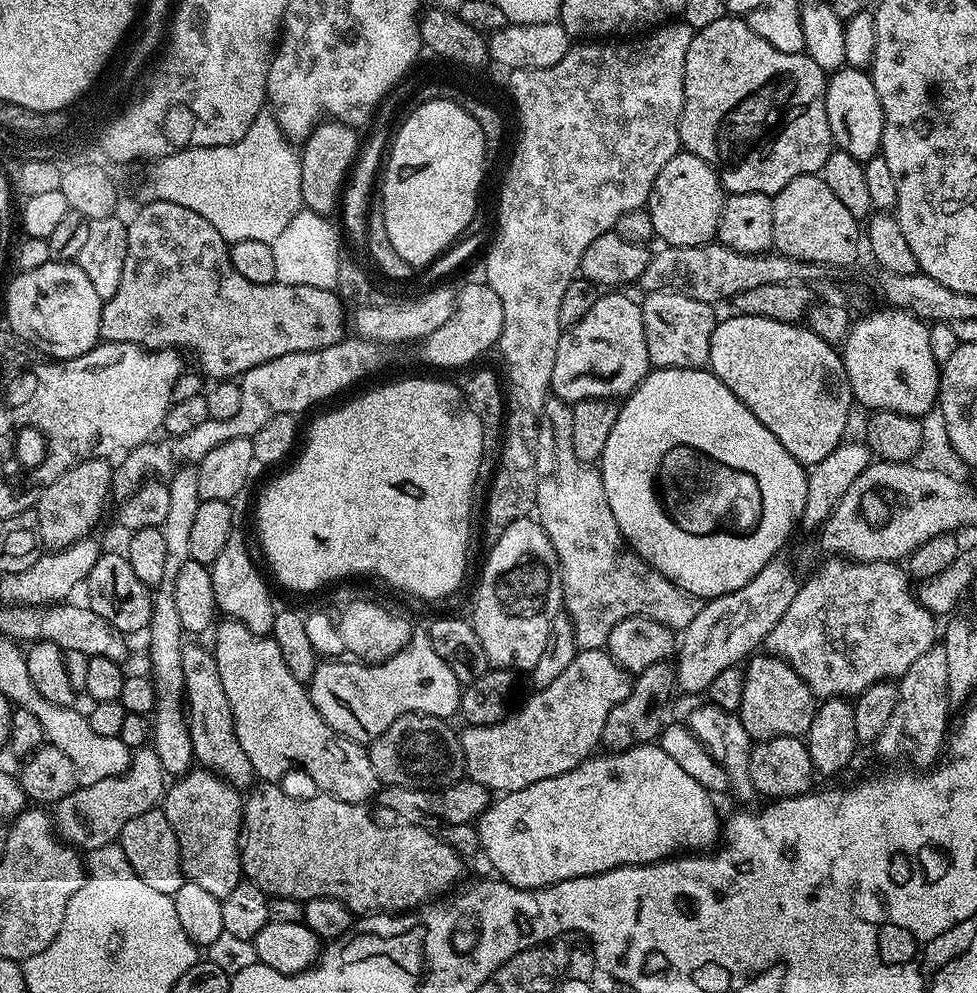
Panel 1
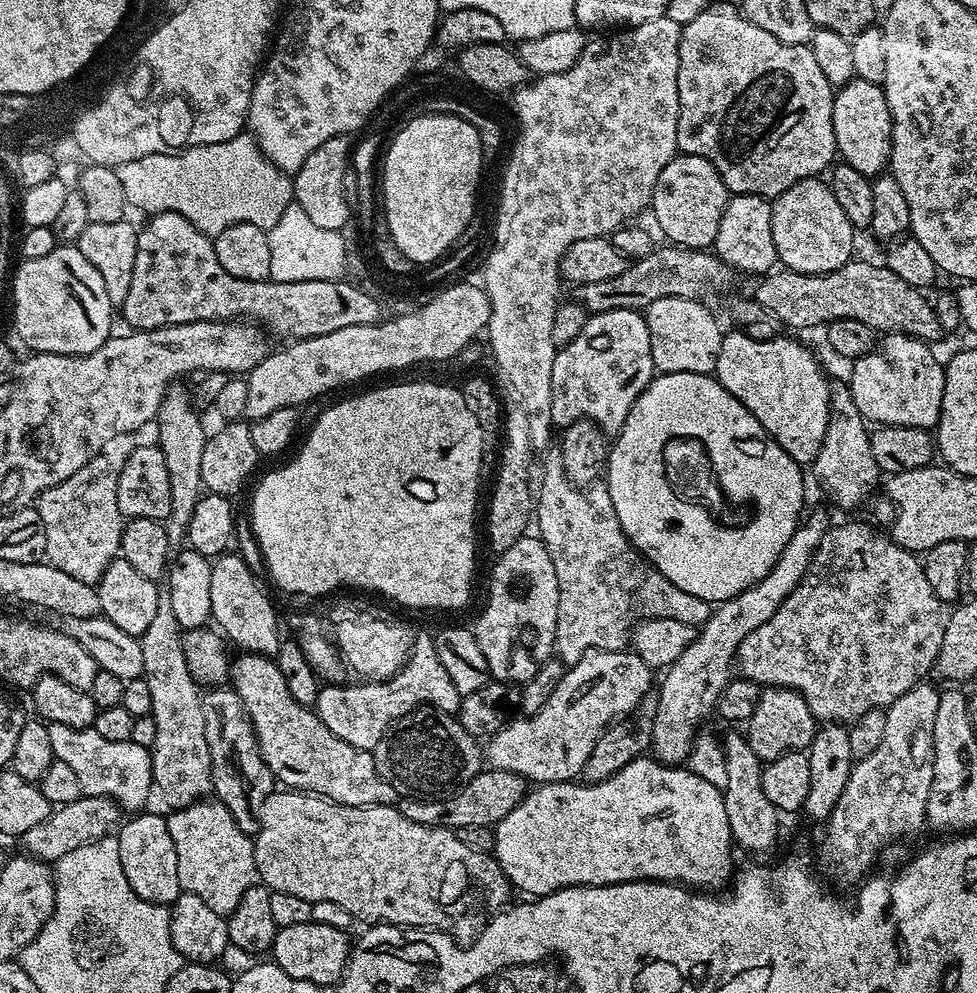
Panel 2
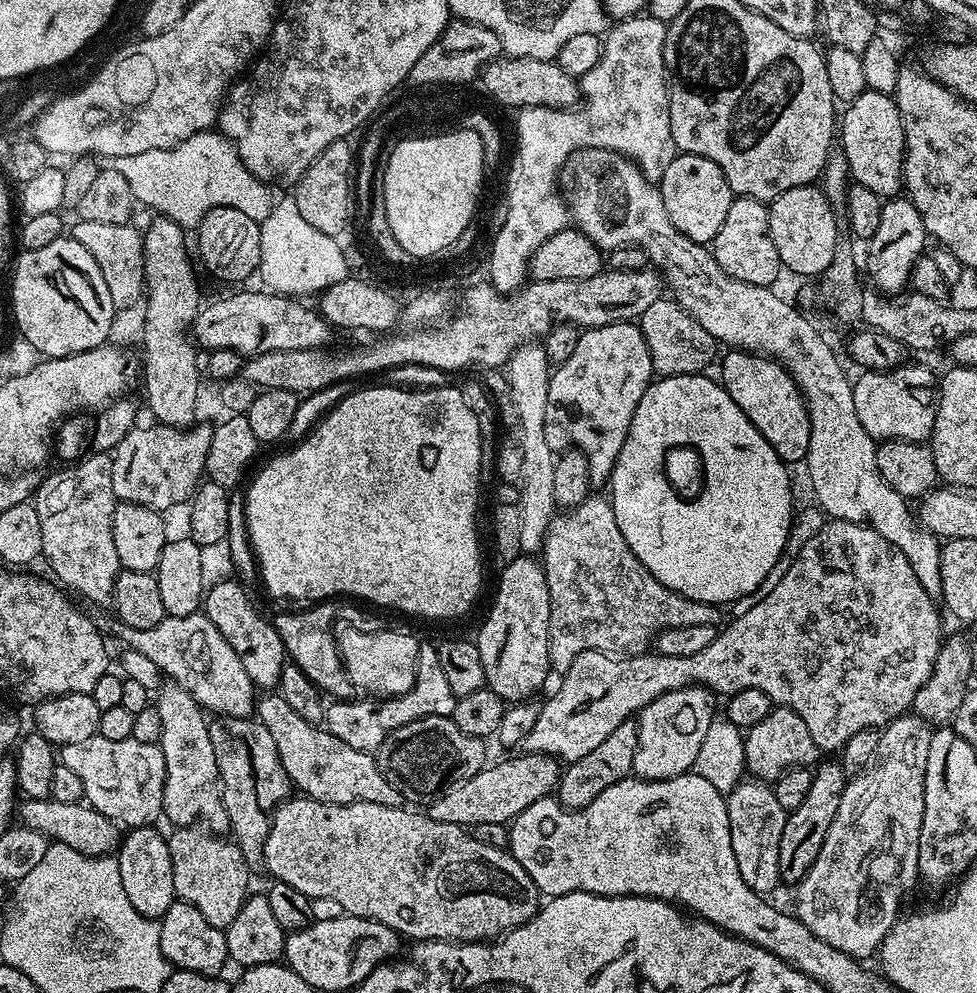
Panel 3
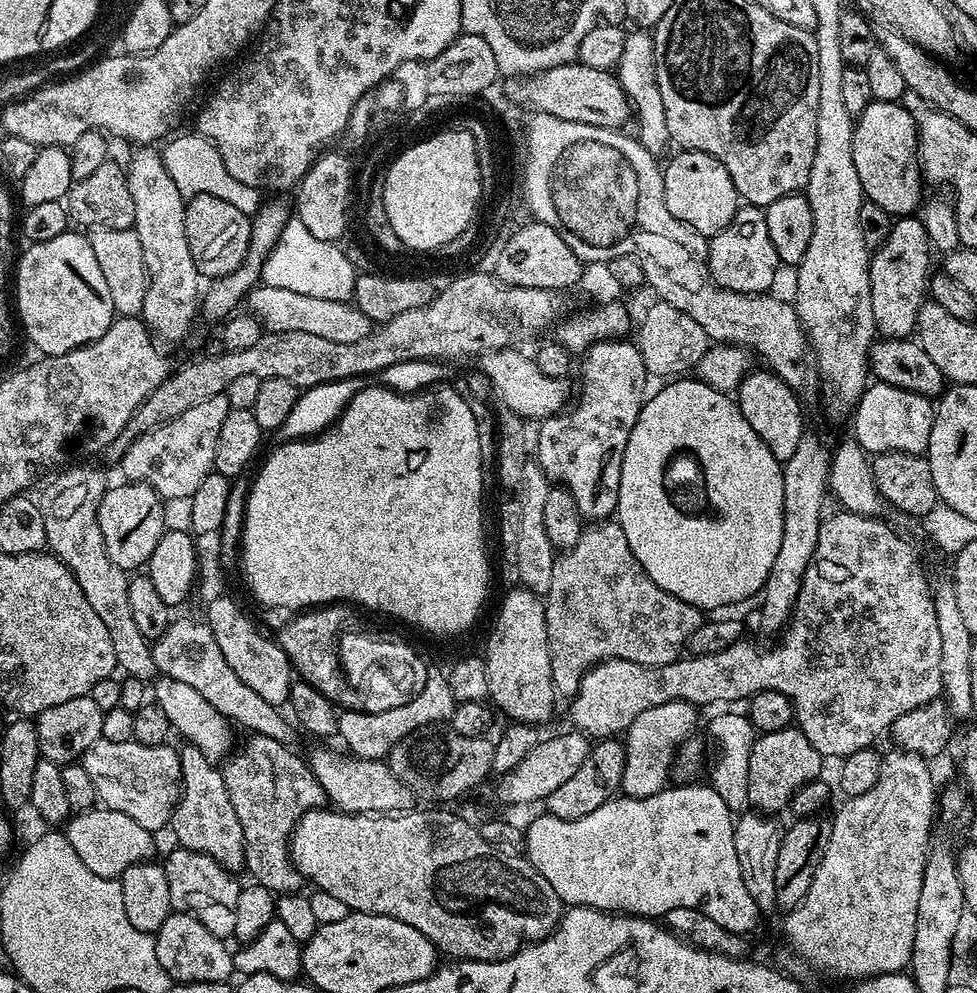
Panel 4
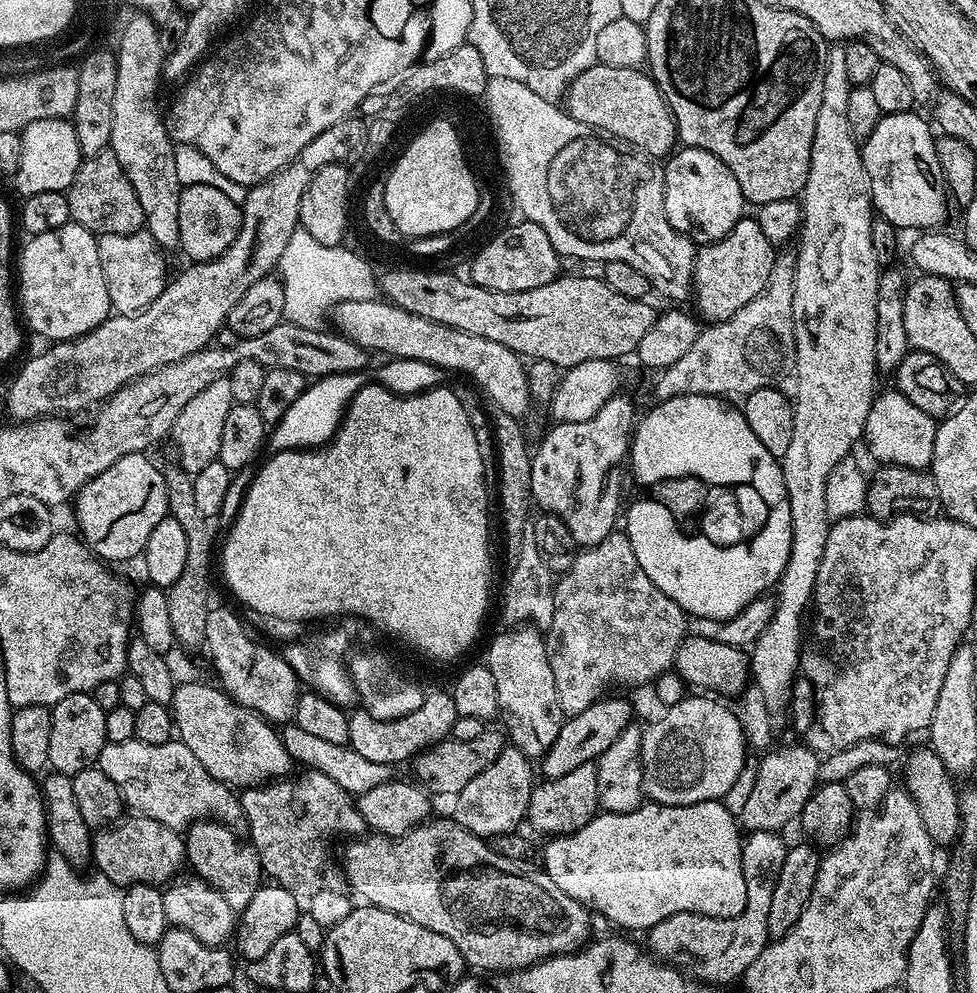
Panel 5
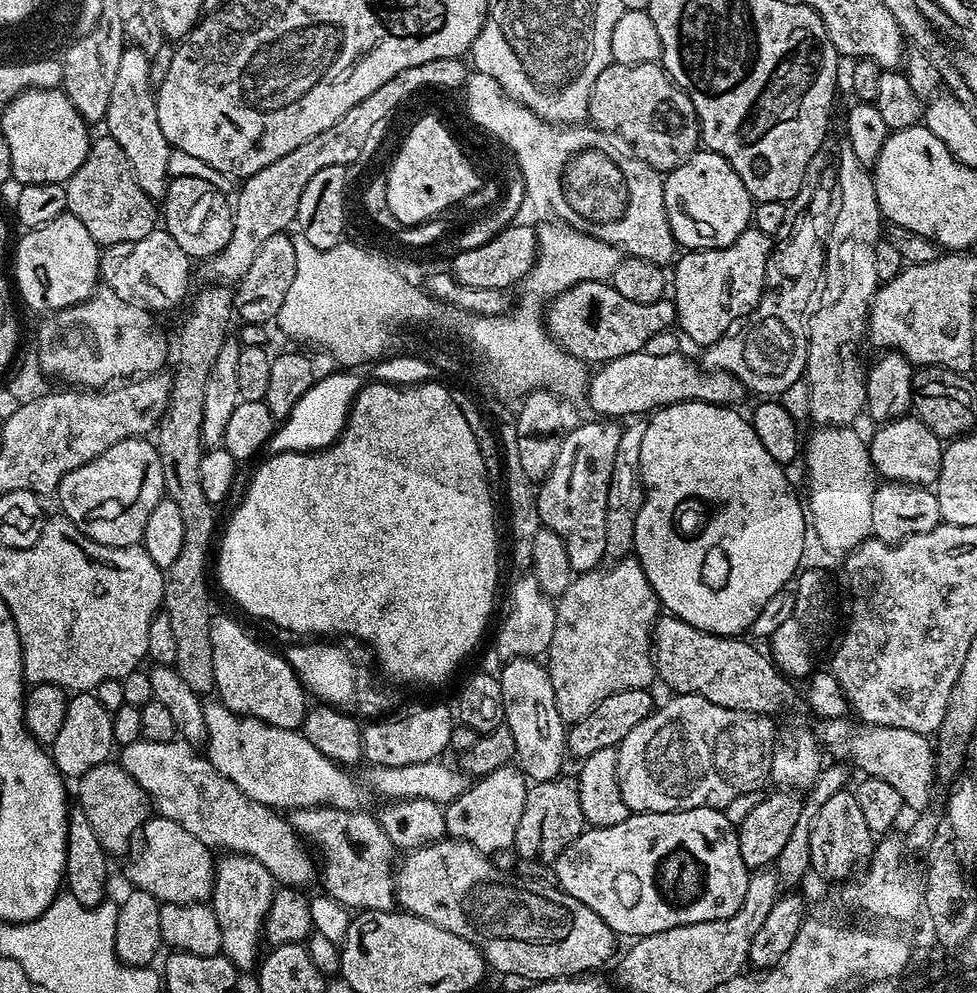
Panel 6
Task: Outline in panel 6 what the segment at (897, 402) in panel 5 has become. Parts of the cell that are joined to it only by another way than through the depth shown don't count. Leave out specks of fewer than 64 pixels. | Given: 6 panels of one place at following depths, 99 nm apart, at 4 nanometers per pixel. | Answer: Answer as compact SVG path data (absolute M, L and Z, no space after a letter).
M912 414L899 416L889 424L879 425L875 431L876 433L867 441L867 446L875 471L885 481L897 480L903 484L935 485L940 473L944 448L942 441L921 420Z

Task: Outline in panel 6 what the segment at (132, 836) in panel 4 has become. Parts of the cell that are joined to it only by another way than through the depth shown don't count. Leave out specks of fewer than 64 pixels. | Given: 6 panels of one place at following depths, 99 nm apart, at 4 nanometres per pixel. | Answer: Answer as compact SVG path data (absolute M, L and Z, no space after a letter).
M159 814L149 818L140 829L138 843L128 858L124 876L132 883L131 887L150 894L161 904L199 904L212 895L213 849L170 818Z

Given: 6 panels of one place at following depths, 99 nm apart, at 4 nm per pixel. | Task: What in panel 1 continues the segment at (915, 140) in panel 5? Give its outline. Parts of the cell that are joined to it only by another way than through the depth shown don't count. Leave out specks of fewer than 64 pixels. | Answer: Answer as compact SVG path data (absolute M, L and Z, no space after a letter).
M840 68L827 77L826 122L830 122L830 134L839 151L866 161L880 152L884 115L882 102L878 102L878 90L874 90L871 75L863 68Z

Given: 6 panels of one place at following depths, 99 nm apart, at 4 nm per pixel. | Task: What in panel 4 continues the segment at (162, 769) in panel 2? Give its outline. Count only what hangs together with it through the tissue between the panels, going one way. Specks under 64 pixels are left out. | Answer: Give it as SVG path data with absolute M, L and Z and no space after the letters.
M185 743L183 747L179 749L178 769L182 791L180 800L172 811L170 832L176 835L175 843L179 847L194 850L198 854L206 854L229 872L239 873L244 868L242 825L238 823L238 814L234 814L234 805L230 803L224 773L202 754L198 746Z

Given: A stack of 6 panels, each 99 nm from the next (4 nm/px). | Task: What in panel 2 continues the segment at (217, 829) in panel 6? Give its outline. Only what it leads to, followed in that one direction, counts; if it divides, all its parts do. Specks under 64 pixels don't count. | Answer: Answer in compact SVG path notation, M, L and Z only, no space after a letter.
M48 724L50 746L54 746L57 760L66 762L78 777L86 796L109 796L115 804L128 814L136 814L145 807L148 795L153 795L152 753L138 746L133 740L126 742L106 742L95 727L74 728L61 724Z

